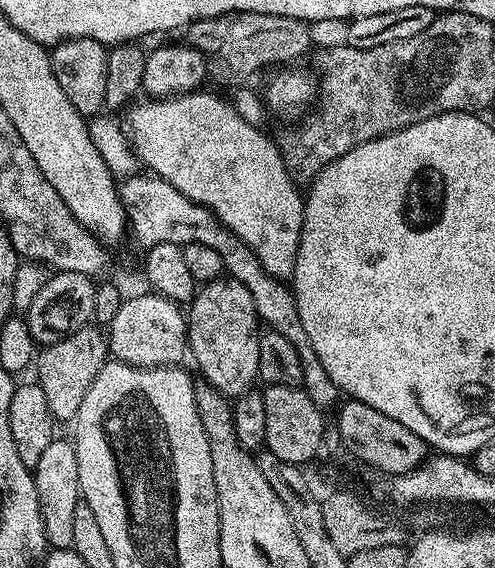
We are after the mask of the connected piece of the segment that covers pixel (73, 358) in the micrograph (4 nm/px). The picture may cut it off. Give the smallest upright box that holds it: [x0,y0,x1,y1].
[35,326,109,421]

